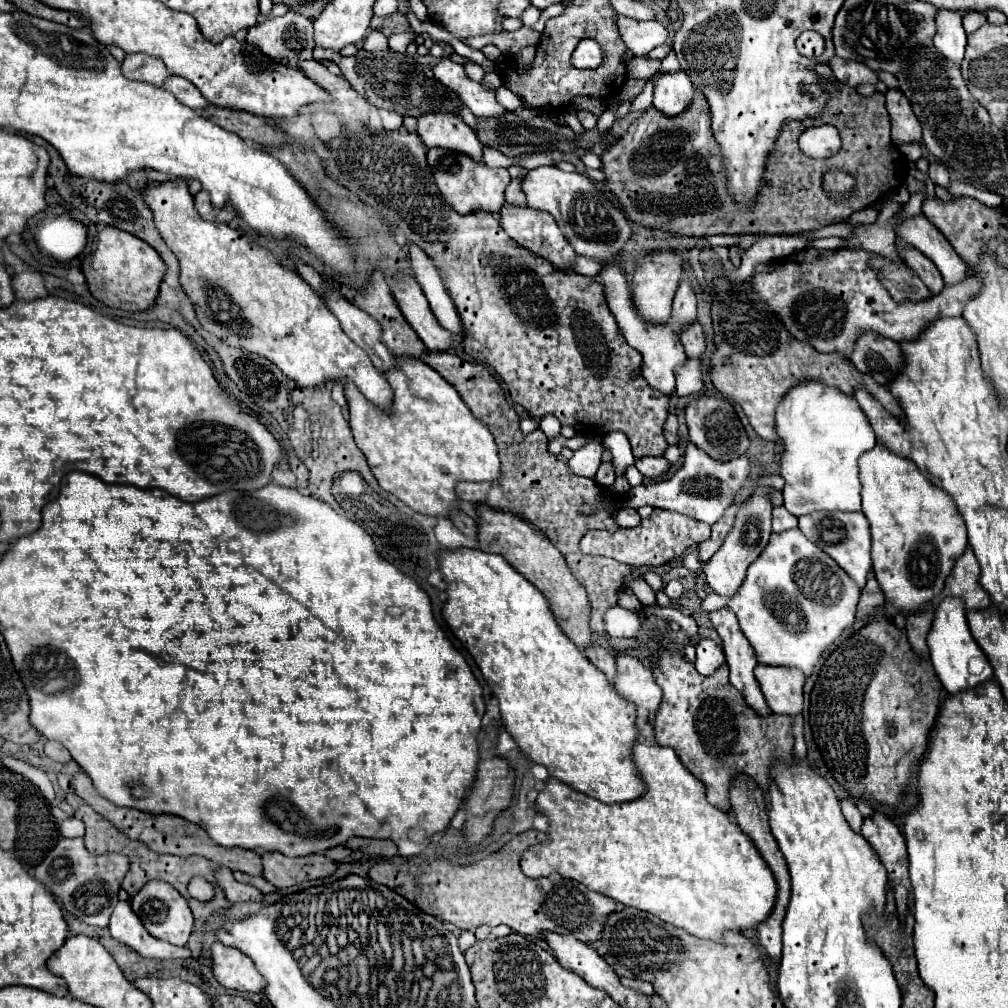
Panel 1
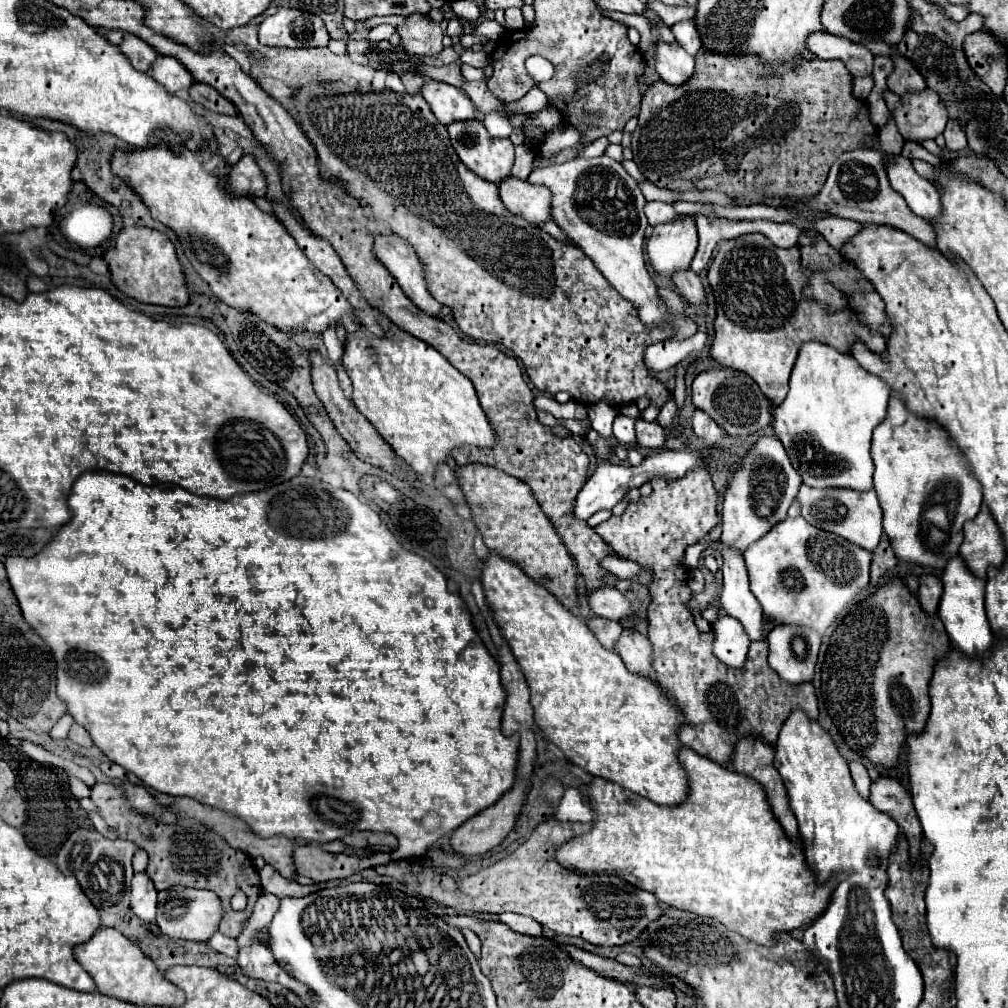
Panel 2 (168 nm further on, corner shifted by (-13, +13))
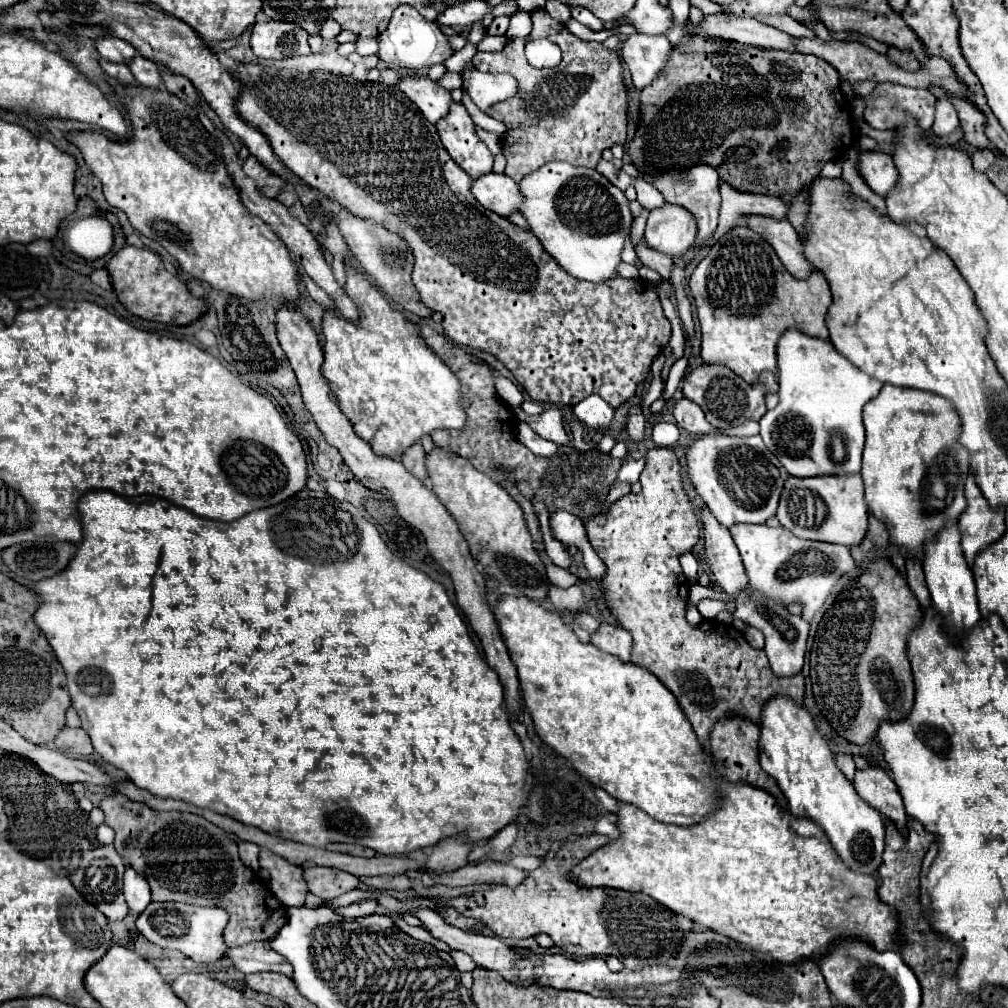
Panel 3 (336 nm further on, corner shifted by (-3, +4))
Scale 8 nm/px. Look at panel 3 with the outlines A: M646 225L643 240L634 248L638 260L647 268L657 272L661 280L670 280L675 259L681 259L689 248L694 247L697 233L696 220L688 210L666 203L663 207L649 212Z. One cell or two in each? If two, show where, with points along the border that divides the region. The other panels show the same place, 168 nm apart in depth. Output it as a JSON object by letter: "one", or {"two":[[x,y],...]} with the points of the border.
{"A":{"two":[[643,240],[652,249],[675,258]]}}

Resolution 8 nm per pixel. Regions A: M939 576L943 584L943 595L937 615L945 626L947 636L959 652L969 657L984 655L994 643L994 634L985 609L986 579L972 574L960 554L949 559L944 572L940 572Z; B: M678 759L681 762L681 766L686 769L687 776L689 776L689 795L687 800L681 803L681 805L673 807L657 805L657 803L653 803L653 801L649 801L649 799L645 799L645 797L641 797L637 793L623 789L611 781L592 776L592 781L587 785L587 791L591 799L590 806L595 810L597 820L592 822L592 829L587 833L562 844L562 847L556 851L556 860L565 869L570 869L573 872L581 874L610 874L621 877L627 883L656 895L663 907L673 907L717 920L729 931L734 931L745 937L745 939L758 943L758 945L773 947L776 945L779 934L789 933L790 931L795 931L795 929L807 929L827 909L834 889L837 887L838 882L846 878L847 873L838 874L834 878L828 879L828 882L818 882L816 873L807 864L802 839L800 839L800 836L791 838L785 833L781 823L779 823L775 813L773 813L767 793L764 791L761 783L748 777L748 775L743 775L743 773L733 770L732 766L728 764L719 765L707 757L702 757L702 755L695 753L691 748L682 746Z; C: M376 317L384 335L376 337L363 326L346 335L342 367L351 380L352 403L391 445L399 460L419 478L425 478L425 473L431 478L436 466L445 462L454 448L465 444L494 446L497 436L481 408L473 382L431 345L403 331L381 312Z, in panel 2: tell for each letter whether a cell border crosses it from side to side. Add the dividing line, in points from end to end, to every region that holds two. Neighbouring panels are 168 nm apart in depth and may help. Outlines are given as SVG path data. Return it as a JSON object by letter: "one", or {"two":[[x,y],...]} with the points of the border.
{"A":"one","B":"one","C":"one"}

